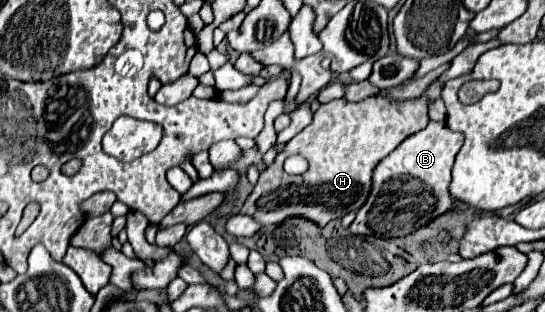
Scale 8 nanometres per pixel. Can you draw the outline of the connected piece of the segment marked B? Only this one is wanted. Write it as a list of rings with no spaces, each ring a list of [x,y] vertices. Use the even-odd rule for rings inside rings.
[[[433,122],[407,136],[389,156],[385,156],[373,170],[373,184],[367,202],[359,208],[353,224],[349,226],[351,234],[393,238],[407,236],[421,224],[429,222],[433,216],[439,216],[453,208],[449,194],[451,166],[453,158],[461,148],[461,134],[447,128],[445,122]],[[423,184],[429,190],[423,194]]]

